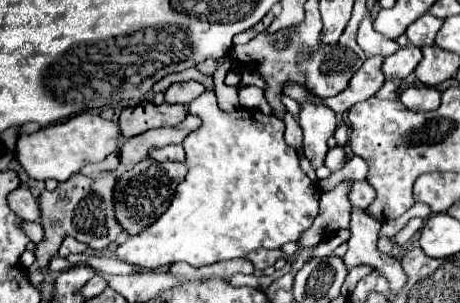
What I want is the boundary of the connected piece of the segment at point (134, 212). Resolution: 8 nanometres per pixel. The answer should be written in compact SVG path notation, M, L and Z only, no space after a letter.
M144 159L136 163L134 169L124 171L114 189L114 209L116 209L118 223L128 233L140 233L142 229L152 225L168 209L176 193L176 185L186 177L186 171L188 171L186 163L178 163L178 161L158 163L152 159Z

